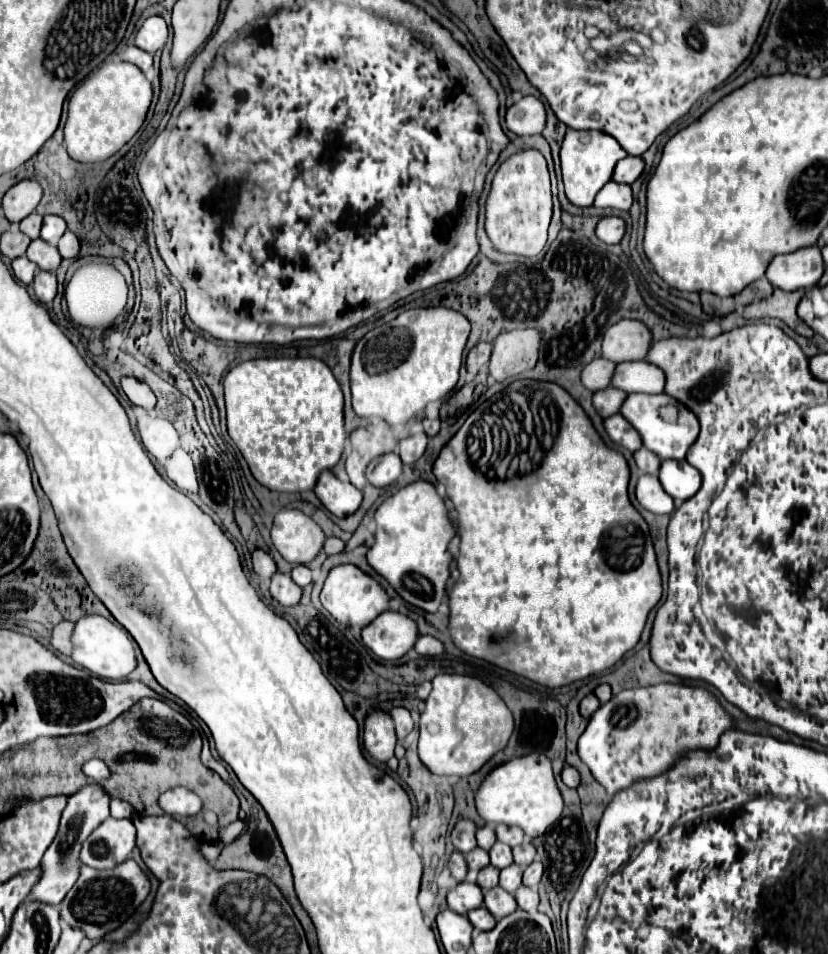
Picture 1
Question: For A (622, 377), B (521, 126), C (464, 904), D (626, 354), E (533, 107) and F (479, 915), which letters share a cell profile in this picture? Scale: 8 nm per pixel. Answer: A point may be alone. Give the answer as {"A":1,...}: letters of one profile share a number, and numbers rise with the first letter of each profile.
{"A":1,"B":2,"C":3,"D":4,"E":2,"F":5}

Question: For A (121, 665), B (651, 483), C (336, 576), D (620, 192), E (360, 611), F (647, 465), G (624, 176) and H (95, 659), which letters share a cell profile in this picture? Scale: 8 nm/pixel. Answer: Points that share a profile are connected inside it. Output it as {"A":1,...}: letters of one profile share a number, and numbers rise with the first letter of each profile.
{"A":1,"B":2,"C":3,"D":4,"E":3,"F":5,"G":6,"H":1}

